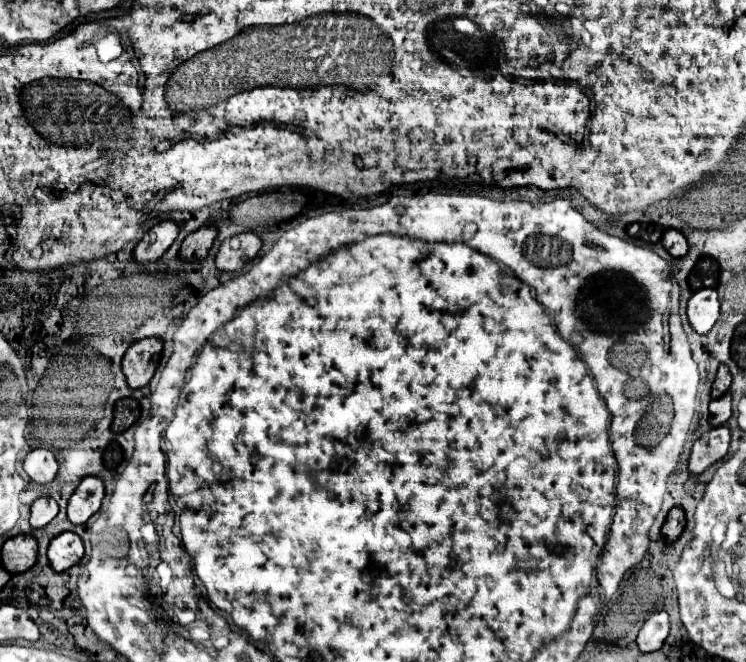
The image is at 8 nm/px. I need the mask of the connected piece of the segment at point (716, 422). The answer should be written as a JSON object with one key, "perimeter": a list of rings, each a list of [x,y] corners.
{"perimeter":[[[726,392],[722,398],[716,398],[710,402],[710,426],[718,428],[720,424],[726,424],[730,418],[730,394]]]}

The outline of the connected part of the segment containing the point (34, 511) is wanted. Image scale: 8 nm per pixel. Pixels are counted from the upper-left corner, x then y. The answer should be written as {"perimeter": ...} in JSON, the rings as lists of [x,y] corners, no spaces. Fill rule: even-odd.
{"perimeter":[[[38,498],[30,508],[30,526],[44,528],[58,514],[58,504],[52,498]]]}

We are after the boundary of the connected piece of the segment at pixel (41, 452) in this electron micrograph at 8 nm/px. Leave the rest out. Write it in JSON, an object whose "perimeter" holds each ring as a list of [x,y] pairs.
{"perimeter":[[[36,448],[36,450],[28,452],[28,456],[24,458],[24,470],[34,482],[48,484],[56,476],[58,464],[56,464],[56,458],[50,450]]]}

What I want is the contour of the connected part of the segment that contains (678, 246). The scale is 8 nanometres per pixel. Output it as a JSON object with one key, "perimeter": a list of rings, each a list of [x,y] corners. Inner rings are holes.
{"perimeter":[[[666,230],[662,244],[664,244],[666,252],[670,252],[674,258],[682,258],[688,252],[688,242],[686,242],[684,234],[678,230]]]}

